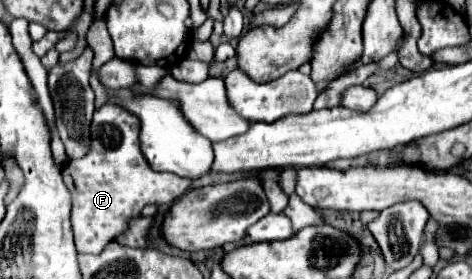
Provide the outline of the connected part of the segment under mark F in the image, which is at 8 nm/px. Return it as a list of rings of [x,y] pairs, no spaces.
[[[115,103],[101,105],[91,123],[91,147],[83,159],[69,161],[61,169],[63,181],[73,197],[71,223],[79,253],[99,255],[107,243],[129,229],[129,221],[141,217],[145,205],[169,205],[193,181],[173,173],[157,173],[145,161],[139,147],[139,121]]]

